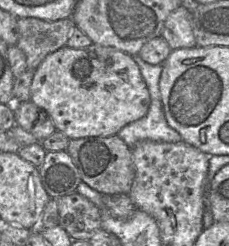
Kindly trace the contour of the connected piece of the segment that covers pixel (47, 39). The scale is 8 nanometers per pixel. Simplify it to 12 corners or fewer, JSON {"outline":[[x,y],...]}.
{"outline":[[18,18],[16,46],[35,71],[66,46],[72,18]]}

